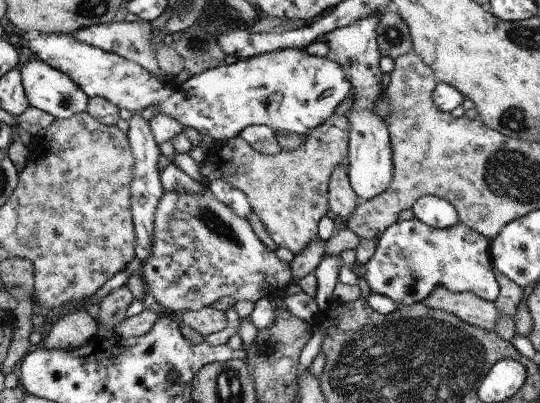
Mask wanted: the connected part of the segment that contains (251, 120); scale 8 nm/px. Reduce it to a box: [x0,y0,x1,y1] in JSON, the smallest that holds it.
[24,33,351,143]

